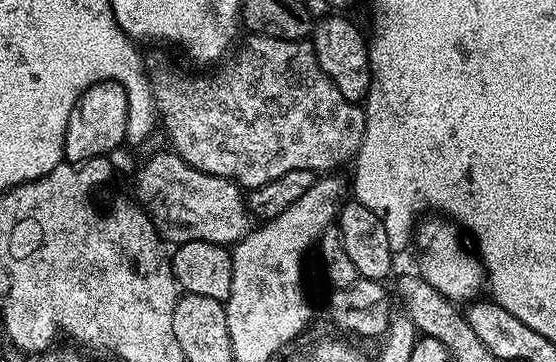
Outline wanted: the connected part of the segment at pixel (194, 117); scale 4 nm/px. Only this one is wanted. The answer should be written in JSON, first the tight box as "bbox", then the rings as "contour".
{"bbox":[150,34,366,190],"contour":[[[253,34],[247,35],[246,45],[243,46],[242,49],[239,47],[237,49],[238,57],[235,58],[234,61],[231,62],[227,68],[219,67],[217,70],[219,72],[214,72],[211,76],[198,76],[195,80],[185,80],[182,76],[177,76],[174,72],[169,72],[168,69],[162,68],[158,73],[153,73],[150,76],[150,88],[154,92],[154,101],[156,102],[156,106],[158,107],[158,114],[160,117],[161,127],[164,129],[166,127],[166,132],[170,135],[170,144],[169,147],[173,149],[173,151],[178,153],[180,158],[184,158],[184,162],[188,162],[194,168],[199,168],[200,170],[204,170],[208,174],[216,174],[220,178],[228,178],[229,180],[234,181],[235,184],[241,186],[246,190],[253,190],[255,188],[259,188],[260,186],[264,186],[268,182],[272,182],[276,178],[280,178],[280,174],[288,174],[288,170],[304,170],[308,169],[309,172],[315,174],[326,174],[331,170],[338,170],[334,168],[338,168],[341,166],[345,160],[353,161],[358,154],[358,147],[362,144],[362,139],[364,138],[364,126],[366,125],[366,114],[365,111],[355,101],[349,100],[348,98],[344,98],[344,94],[340,94],[340,90],[336,85],[332,82],[332,78],[328,78],[328,74],[324,74],[324,70],[320,66],[320,62],[316,58],[316,54],[314,53],[313,47],[309,43],[303,42],[301,40],[281,40],[280,38],[272,38],[271,36],[256,36]]]}

